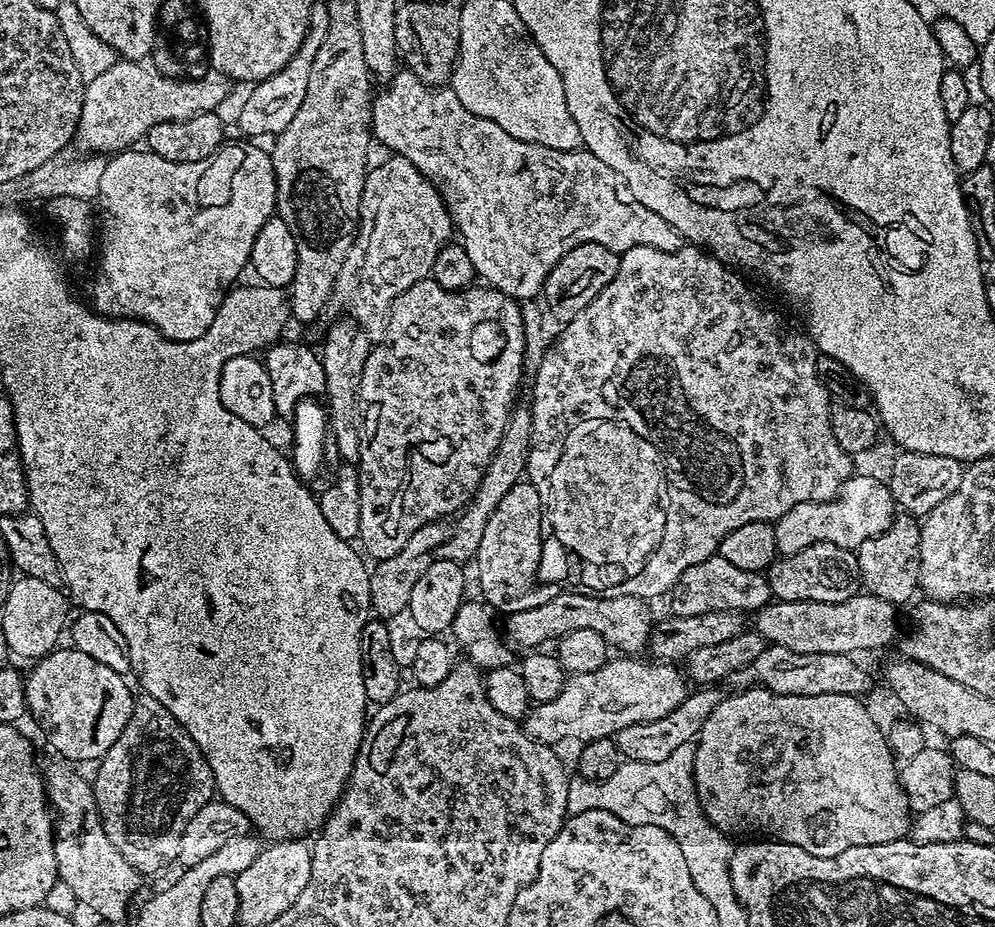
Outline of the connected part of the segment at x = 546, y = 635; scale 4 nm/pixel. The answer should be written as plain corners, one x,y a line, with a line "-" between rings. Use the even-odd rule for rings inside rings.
567,590
549,595
542,606
534,606
530,610
507,613
502,624
502,635
509,645
517,649
536,650
548,639
559,638
574,630
594,630
594,634
602,634
602,638
620,654
640,654
648,647
654,617
648,609
649,601
643,596
591,596
575,590
-
641,651
641,652
640,652

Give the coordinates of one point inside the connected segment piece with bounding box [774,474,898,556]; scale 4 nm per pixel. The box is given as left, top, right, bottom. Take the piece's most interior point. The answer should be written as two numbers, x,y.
864,507

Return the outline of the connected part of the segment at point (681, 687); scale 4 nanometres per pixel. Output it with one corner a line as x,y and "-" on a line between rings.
612,658
598,670
590,670
590,674
569,675
558,698
529,707
522,721
525,734
540,744
560,746
564,739
606,740
626,730
626,726
666,718
688,696
690,681
675,663
640,659
644,658

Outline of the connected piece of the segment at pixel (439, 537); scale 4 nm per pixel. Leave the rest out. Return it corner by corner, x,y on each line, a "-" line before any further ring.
436,520
432,524
414,530
414,534
410,534
410,538
406,538
406,546
402,546
402,550
398,550
398,554
379,561
375,565
376,568
371,569
368,577
370,598
372,599
371,611
377,617
389,618
388,616
396,616
407,609
410,593
414,591
418,578
422,578
422,574
426,574
426,566
433,564
443,553
440,551
452,540
452,528
448,524
451,523

